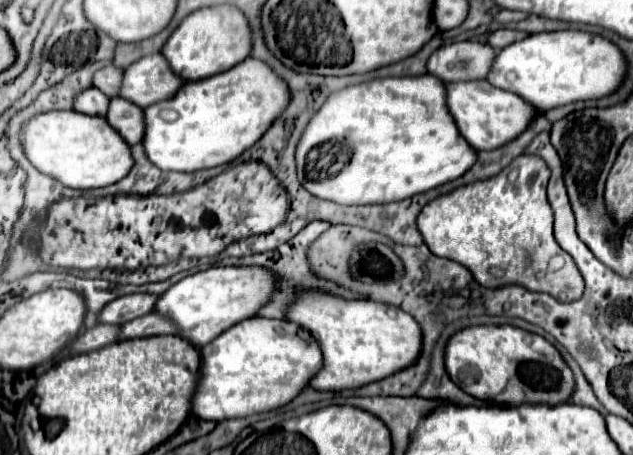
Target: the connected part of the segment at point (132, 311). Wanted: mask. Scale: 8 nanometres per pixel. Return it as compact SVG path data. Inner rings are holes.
M132 294L132 296L122 296L112 300L102 312L98 322L102 324L124 324L134 318L140 318L148 312L152 312L152 306L156 304L154 294Z

